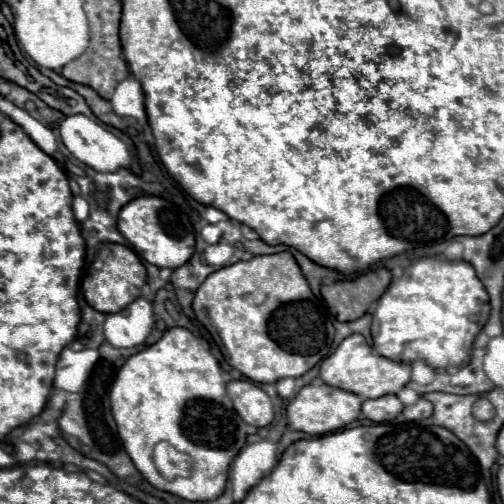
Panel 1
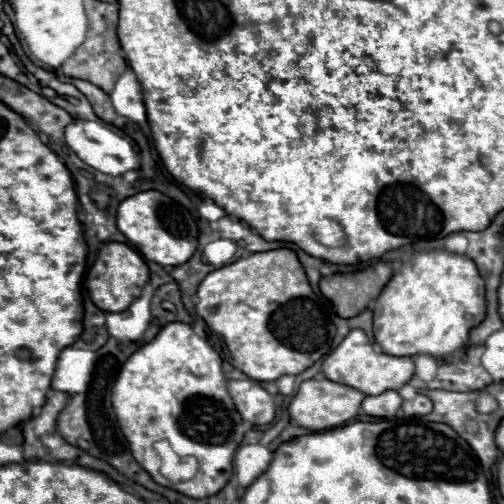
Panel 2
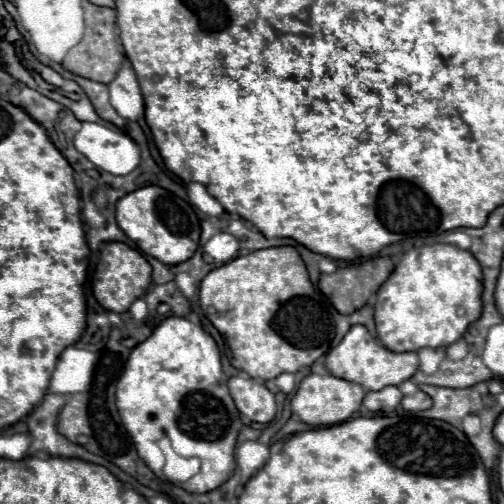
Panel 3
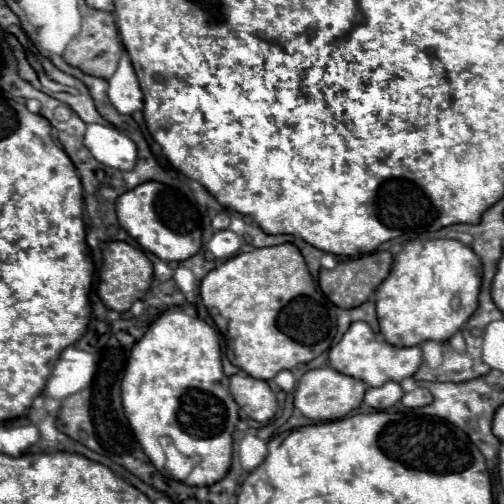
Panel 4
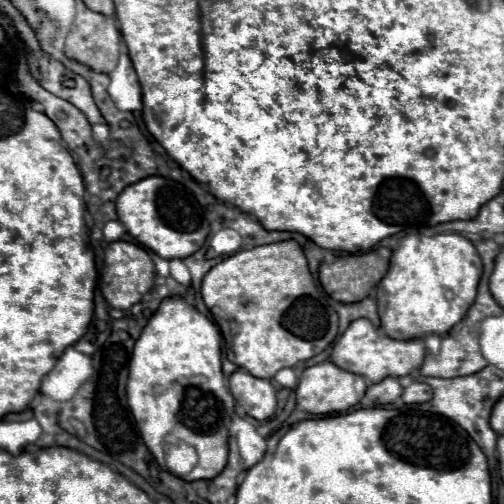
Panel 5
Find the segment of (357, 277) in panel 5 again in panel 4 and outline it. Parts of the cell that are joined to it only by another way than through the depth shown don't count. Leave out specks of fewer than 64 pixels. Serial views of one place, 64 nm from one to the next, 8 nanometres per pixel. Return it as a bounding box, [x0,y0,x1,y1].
[318,252,392,308]

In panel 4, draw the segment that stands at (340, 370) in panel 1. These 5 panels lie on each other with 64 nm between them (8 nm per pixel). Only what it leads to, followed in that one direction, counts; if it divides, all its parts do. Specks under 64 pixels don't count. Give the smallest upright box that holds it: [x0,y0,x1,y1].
[328,322,422,386]

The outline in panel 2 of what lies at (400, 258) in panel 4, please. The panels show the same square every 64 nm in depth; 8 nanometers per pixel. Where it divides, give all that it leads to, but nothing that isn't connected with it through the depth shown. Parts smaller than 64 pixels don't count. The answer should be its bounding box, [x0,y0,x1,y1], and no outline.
[374,250,486,360]

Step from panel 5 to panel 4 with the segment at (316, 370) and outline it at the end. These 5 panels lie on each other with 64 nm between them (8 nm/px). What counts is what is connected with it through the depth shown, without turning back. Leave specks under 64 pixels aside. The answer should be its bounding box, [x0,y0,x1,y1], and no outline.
[294,366,366,422]

